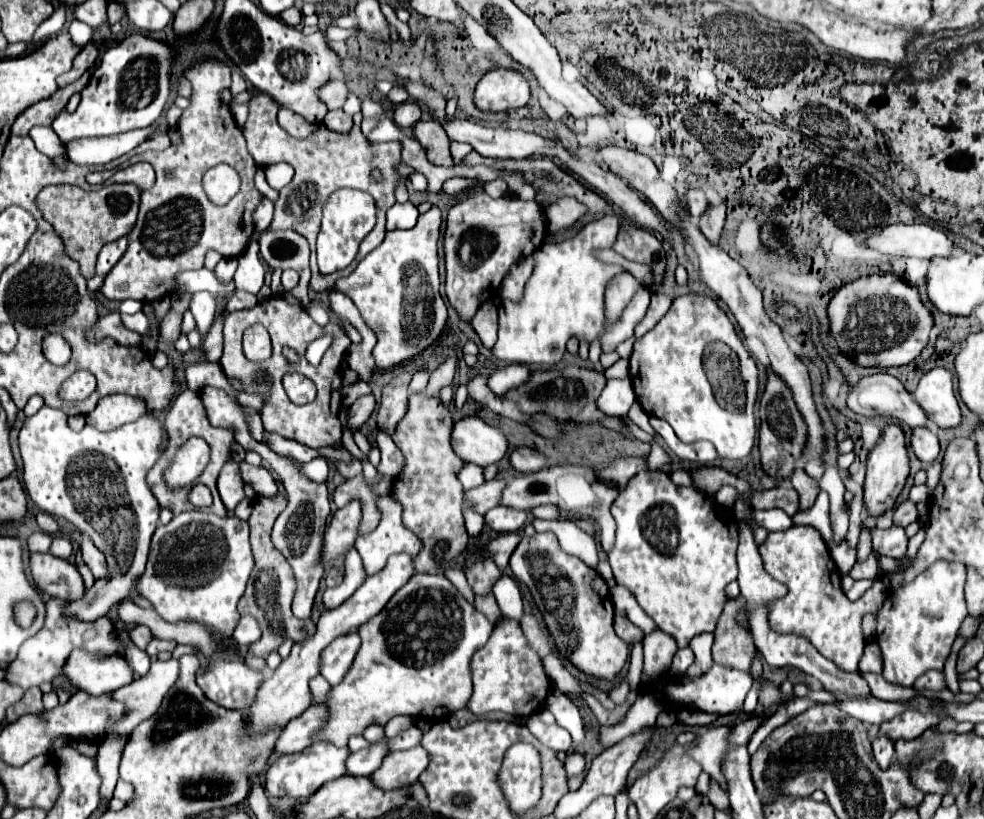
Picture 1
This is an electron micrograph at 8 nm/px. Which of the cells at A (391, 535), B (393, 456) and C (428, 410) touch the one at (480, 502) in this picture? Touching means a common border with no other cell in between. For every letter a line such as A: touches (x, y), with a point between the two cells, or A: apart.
A: apart
B: apart
C: touches (464, 498)

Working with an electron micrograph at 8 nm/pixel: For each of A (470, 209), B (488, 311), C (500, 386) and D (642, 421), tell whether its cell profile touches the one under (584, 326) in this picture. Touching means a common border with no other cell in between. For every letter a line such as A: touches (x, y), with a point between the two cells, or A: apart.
A: touches (538, 249)
B: touches (497, 328)
C: touches (518, 364)
D: apart

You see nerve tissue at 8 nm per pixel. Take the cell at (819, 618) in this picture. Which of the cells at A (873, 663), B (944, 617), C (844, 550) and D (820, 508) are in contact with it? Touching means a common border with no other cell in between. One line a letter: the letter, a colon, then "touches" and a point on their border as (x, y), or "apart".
A: touches (861, 656)
B: touches (883, 601)
C: touches (835, 563)
D: touches (815, 529)

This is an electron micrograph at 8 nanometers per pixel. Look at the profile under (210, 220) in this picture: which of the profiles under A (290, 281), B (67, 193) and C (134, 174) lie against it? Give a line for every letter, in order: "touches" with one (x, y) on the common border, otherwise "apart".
A: apart
B: touches (137, 214)
C: touches (154, 173)

